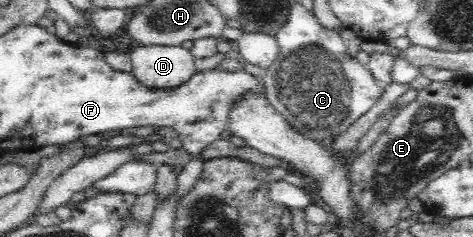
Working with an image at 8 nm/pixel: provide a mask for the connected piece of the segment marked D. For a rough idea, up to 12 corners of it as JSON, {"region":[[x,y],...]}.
{"region":[[141,46],[127,54],[144,88],[173,91],[197,73],[190,51]]}

